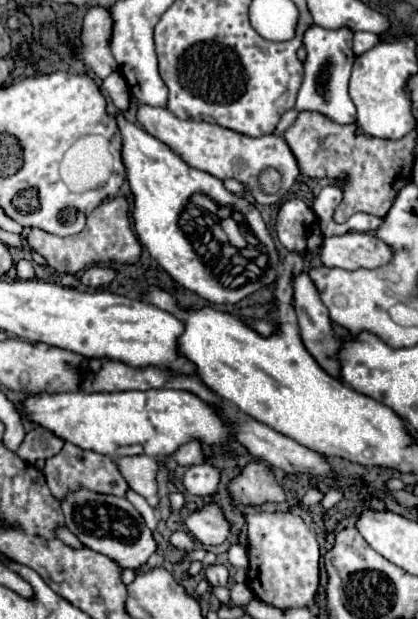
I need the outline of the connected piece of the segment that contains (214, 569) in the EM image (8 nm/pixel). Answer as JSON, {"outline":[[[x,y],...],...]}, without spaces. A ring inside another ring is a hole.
{"outline":[[[210,565],[206,569],[206,579],[210,585],[226,585],[228,583],[228,569],[224,565]]]}

